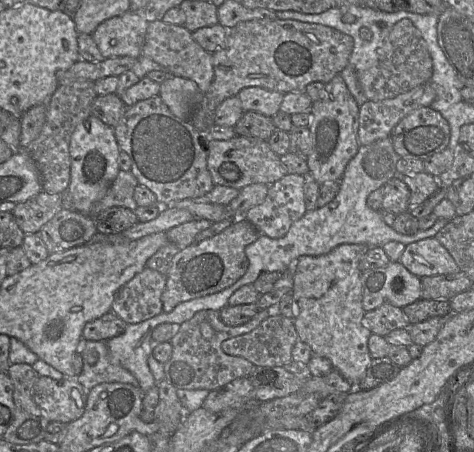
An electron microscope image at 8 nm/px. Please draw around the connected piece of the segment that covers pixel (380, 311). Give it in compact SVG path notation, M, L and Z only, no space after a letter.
M383 304L365 312L364 320L371 333L383 337L393 330L407 328L410 325L403 309L391 304Z

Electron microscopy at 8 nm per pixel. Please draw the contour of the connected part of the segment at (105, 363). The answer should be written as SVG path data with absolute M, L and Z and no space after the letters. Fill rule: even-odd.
M82 339L76 352L81 353L83 357L83 369L75 379L87 390L101 383L110 382L126 383L140 389L138 380L128 370L111 363L106 342ZM93 351L98 352L99 359L91 365L89 356Z

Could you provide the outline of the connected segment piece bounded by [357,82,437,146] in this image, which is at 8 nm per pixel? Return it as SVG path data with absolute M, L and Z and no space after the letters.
M425 83L413 88L412 90L400 94L395 98L381 101L367 100L359 107L359 127L358 142L360 145L369 145L378 140L391 137L396 125L410 112L420 107L430 107L437 96L432 83Z

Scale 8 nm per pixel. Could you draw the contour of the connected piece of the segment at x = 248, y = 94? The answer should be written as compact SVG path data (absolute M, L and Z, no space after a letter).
M246 87L238 93L244 112L255 111L265 116L273 117L284 98L281 92L267 90L261 87Z

